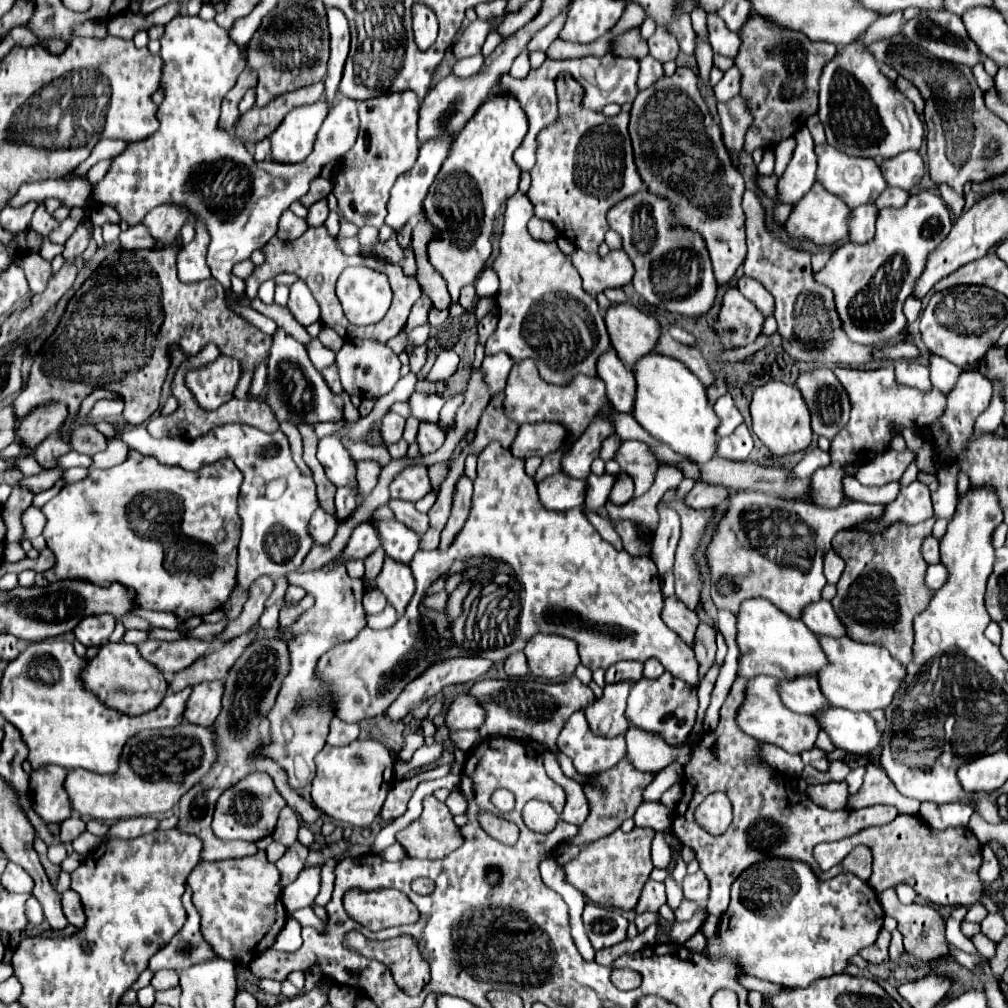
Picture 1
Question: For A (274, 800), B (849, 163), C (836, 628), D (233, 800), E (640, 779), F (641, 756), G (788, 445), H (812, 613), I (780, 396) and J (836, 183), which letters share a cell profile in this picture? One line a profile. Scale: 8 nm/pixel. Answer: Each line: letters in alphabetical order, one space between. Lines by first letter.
A D
B J
C H
E
F
G I

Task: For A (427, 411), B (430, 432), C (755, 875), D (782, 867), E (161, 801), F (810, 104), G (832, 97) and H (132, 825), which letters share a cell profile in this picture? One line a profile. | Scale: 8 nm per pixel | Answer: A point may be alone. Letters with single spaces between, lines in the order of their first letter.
A
B
C D
E
F
G
H

